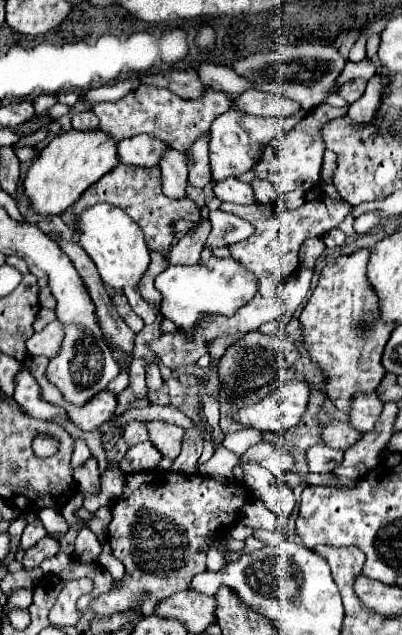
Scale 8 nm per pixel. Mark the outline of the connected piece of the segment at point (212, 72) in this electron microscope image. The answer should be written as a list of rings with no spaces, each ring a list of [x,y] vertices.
[[[202,63],[198,67],[198,75],[200,79],[210,85],[212,89],[222,89],[230,95],[232,101],[238,99],[238,95],[246,89],[250,89],[250,81],[246,81],[246,77],[238,75],[234,69],[224,67],[224,65],[212,65],[212,63]]]

